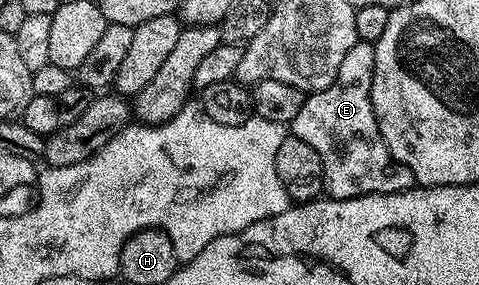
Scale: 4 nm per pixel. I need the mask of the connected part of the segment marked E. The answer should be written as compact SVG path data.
M357 41L343 64L339 64L335 80L327 88L312 91L291 124L292 137L311 144L319 152L319 160L323 160L324 193L328 197L358 198L414 189L411 168L393 159L379 132L371 104L374 72L374 43Z

